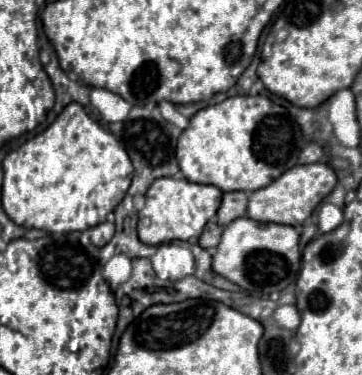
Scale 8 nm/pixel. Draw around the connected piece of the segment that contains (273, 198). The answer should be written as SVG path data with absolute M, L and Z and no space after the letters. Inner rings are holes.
M327 163L295 165L289 171L285 171L279 179L275 179L271 185L257 189L249 195L247 217L259 223L283 223L299 227L313 213L313 209L333 191L335 183L337 183L335 171Z

